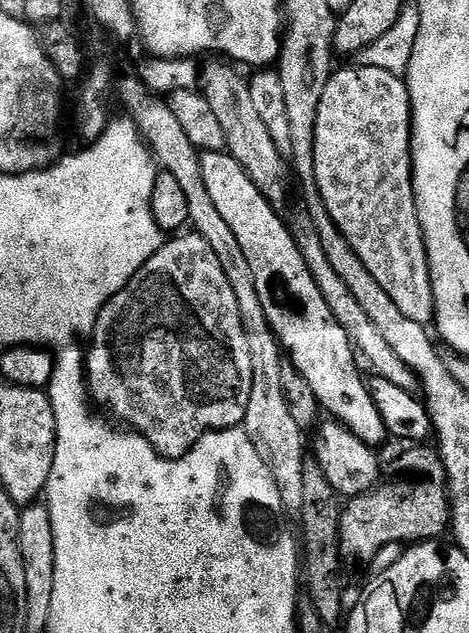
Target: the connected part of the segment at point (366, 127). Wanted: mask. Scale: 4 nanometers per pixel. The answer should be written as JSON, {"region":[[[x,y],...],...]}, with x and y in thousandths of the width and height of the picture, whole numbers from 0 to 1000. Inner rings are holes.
{"region":[[[761,101],[748,103],[748,111],[729,111],[723,114],[706,115],[704,125],[699,126],[699,133],[691,139],[691,152],[682,152],[682,171],[674,177],[674,202],[670,204],[670,286],[665,289],[667,299],[674,302],[687,327],[695,330],[699,335],[699,341],[706,348],[716,354],[716,360],[723,367],[733,371],[733,374],[742,379],[742,385],[751,392],[751,398],[759,398],[759,404],[763,409],[776,417],[776,423],[785,431],[793,436],[793,442],[802,442],[802,449],[810,452],[810,455],[827,464],[832,472],[836,474],[836,480],[844,483],[870,502],[870,506],[878,506],[881,509],[898,509],[902,512],[915,510],[921,502],[921,494],[925,490],[925,463],[917,455],[917,442],[915,438],[904,431],[902,422],[896,419],[891,422],[891,414],[883,409],[883,395],[874,390],[874,363],[889,365],[893,362],[891,354],[891,330],[883,325],[883,284],[878,280],[878,258],[874,254],[874,209],[878,204],[878,188],[874,183],[874,141],[866,137],[864,128],[851,118],[836,117],[825,111],[814,107],[802,107],[800,104],[765,104]]]}

